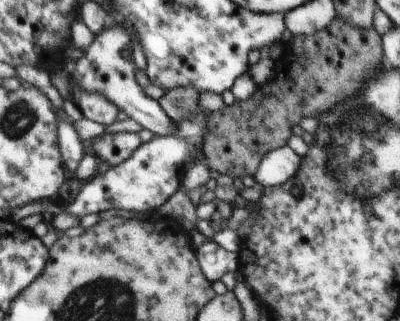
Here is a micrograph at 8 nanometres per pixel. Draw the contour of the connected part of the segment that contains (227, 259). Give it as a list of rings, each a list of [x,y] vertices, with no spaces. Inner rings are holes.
[[[211,239],[199,245],[197,248],[197,260],[204,266],[210,275],[205,278],[209,282],[219,281],[221,272],[235,272],[240,265],[238,252],[223,250]]]

